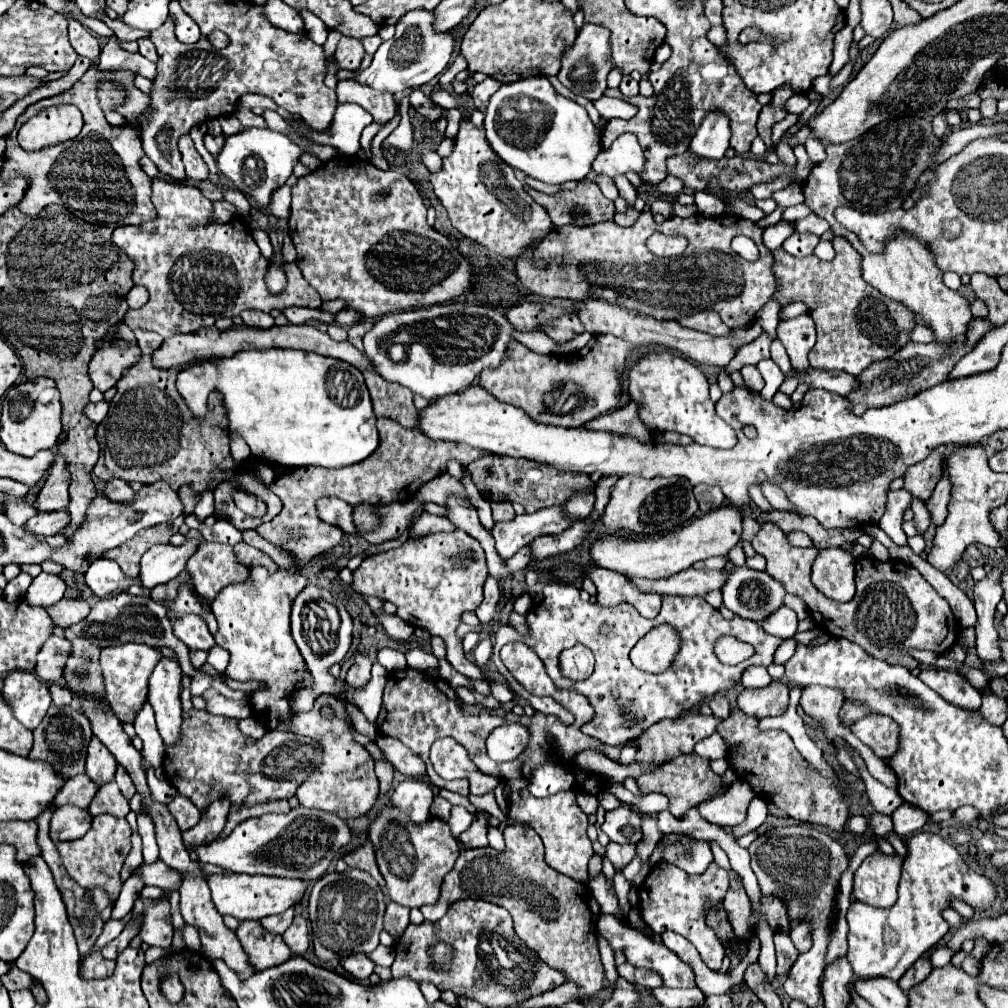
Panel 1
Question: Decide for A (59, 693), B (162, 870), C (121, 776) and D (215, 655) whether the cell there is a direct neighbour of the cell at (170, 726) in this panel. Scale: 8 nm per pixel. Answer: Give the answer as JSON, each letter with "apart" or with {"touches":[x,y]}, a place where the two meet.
{"A":"apart","B":"apart","C":"apart","D":"apart"}

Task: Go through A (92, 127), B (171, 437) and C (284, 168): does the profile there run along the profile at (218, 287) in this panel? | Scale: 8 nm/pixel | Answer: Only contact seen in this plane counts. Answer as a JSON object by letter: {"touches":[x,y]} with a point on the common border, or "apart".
{"A":{"touches":[145,220]},"B":{"touches":[151,331]},"C":{"touches":[246,227]}}

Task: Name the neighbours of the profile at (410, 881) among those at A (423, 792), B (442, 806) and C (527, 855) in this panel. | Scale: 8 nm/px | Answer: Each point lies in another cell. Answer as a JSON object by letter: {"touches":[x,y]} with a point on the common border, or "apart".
{"A":{"touches":[407,814]},"B":{"touches":[439,817]},"C":{"touches":[442,882]}}

